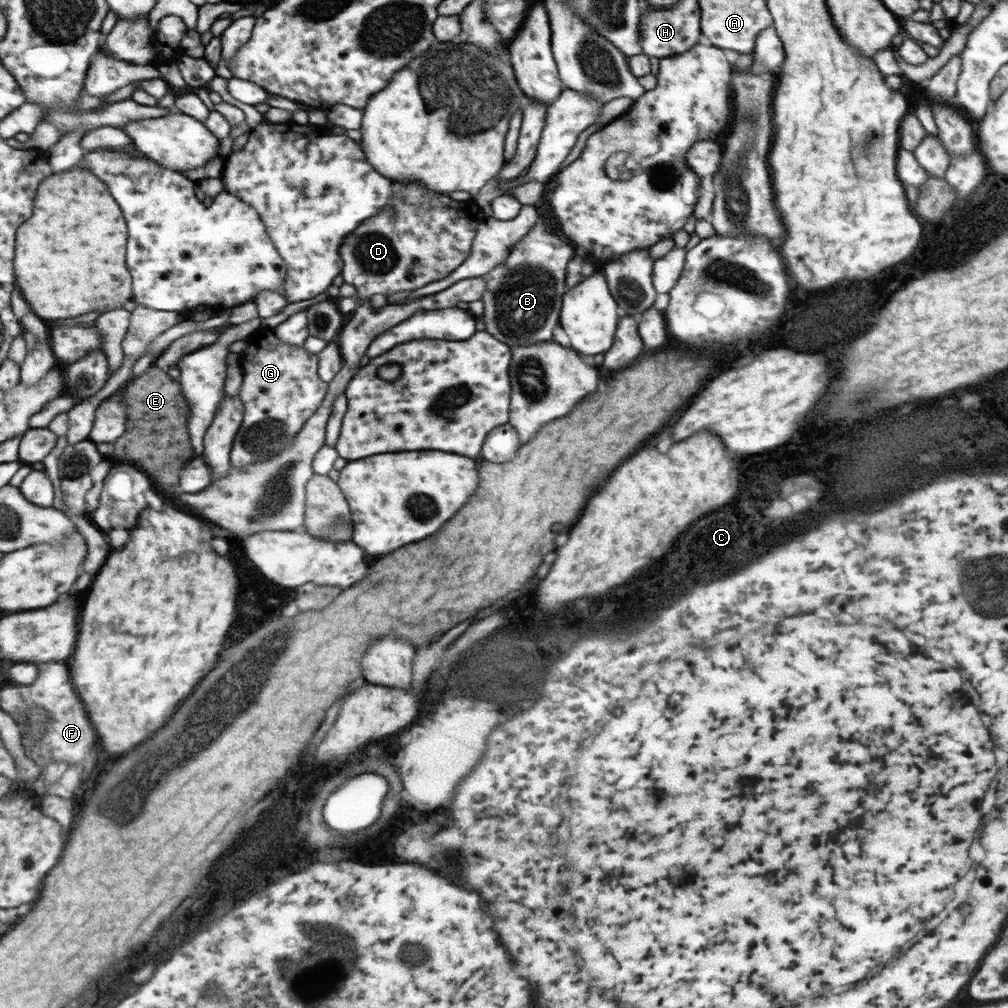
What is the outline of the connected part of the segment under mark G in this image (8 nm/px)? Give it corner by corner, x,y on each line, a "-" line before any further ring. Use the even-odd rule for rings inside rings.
262,328
250,336
250,348
244,350
241,358
245,370
241,398
246,405
246,418
232,450
236,468
272,460
288,450
306,422
321,409
331,387
322,380
319,354
308,352
304,346
282,342
270,328

